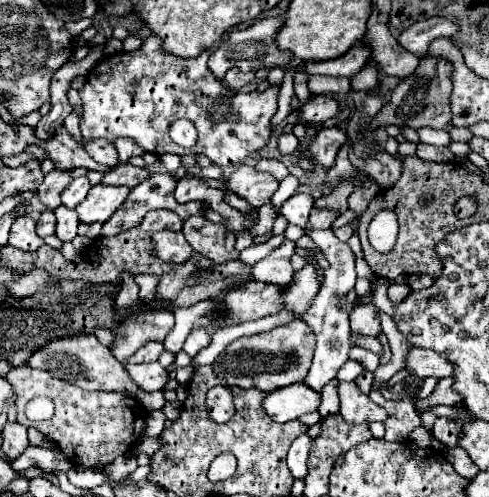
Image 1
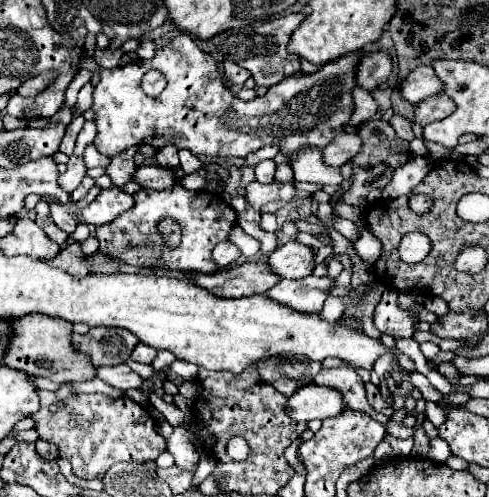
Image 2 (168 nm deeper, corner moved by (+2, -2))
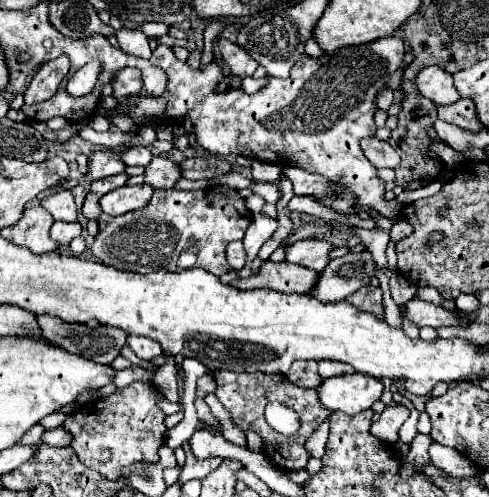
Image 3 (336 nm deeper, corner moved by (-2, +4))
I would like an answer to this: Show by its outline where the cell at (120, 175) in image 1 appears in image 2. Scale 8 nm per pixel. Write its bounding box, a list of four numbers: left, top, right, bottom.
[133,166,177,190]

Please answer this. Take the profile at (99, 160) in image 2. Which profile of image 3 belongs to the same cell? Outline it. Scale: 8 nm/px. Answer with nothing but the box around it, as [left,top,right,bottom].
[117,146,153,166]

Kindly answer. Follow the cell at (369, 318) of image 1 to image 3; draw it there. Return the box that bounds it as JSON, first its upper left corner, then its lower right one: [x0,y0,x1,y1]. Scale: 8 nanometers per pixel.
[403,298,457,328]

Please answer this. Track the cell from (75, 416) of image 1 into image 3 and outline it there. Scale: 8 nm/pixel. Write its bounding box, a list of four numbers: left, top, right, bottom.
[61,382,167,481]

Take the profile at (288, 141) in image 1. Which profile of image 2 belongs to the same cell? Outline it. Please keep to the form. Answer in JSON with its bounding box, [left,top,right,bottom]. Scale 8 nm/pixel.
[255,159,276,184]

